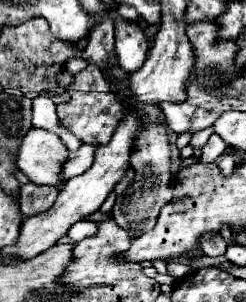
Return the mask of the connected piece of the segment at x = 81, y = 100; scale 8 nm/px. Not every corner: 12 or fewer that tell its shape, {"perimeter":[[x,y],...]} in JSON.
{"perimeter":[[76,92],[58,120],[86,144],[108,144],[124,106],[114,92]]}

